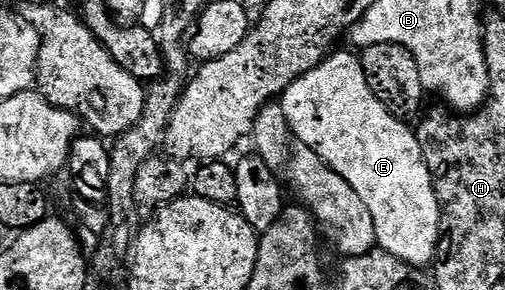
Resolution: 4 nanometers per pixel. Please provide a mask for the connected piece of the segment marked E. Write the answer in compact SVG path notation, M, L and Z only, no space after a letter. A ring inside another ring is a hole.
M353 51L337 52L327 55L318 67L292 82L292 86L282 93L280 103L293 139L316 150L329 168L336 170L336 174L340 174L340 178L360 194L364 206L368 206L372 214L372 222L376 222L377 247L381 251L400 258L405 264L433 265L442 230L442 211L420 150L417 131L407 121L396 119L378 101L376 94L372 94L368 78L364 78L361 59Z

